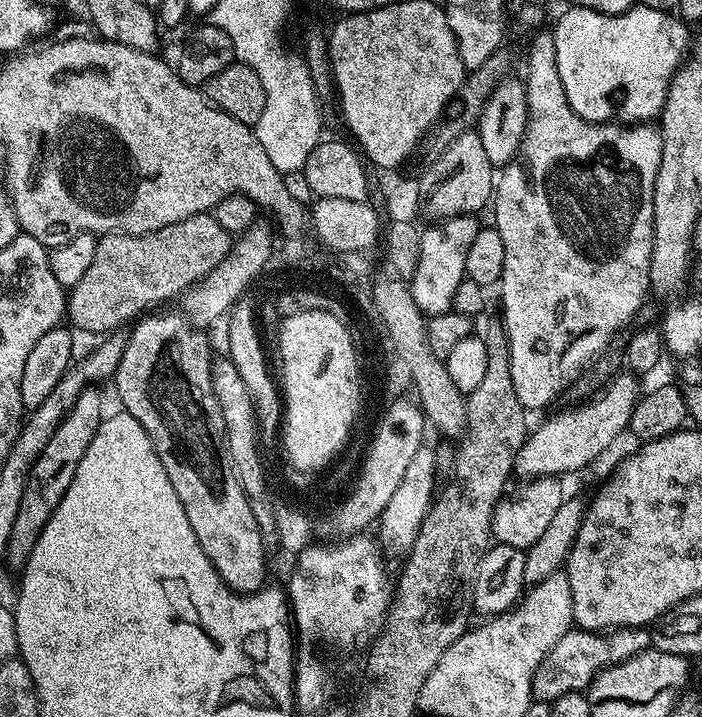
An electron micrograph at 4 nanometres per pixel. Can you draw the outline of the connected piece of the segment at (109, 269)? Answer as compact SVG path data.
M199 212L182 222L162 226L158 230L141 236L131 236L121 232L101 235L96 242L94 262L90 262L90 267L79 280L78 286L74 286L67 293L67 319L69 321L72 319L73 329L81 328L84 332L112 332L123 324L131 325L137 318L155 309L152 308L155 304L164 304L167 300L174 299L176 295L179 297L187 293L192 285L205 280L232 251L233 243L233 233L222 230L222 226L218 226L215 215L208 212Z

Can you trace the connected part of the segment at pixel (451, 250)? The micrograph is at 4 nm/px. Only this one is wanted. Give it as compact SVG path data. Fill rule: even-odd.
M475 215L450 216L441 219L433 228L424 228L421 231L421 253L418 257L416 273L410 279L410 289L414 302L424 313L431 318L452 311L454 290L465 280L466 253L470 251L470 242L481 230L481 221Z

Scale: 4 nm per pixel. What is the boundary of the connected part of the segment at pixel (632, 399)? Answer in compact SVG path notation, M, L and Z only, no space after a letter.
M616 376L604 388L601 396L593 398L589 404L568 408L557 416L552 416L540 429L533 431L516 455L515 475L523 478L538 476L563 477L563 472L576 472L591 465L609 451L608 448L627 429L630 414L636 401L642 395L642 388L636 385L637 377Z

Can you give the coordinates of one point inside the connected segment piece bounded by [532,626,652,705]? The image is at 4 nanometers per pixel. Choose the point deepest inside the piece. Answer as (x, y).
(579, 656)

